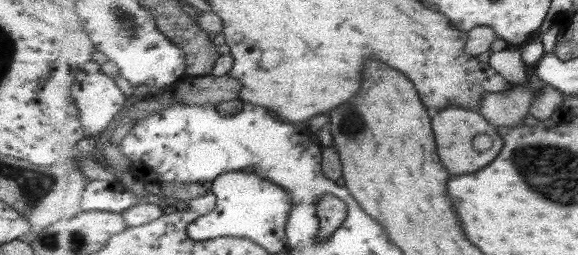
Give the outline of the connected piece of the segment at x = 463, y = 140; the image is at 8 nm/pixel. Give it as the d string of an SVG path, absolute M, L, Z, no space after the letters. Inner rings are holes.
M449 107L441 111L429 111L429 115L433 115L433 129L437 131L439 155L441 159L445 159L445 167L449 167L453 175L475 173L479 167L487 167L503 149L504 138L500 135L498 128L477 110ZM477 135L489 135L492 146L488 150L477 151L473 147L473 141Z

